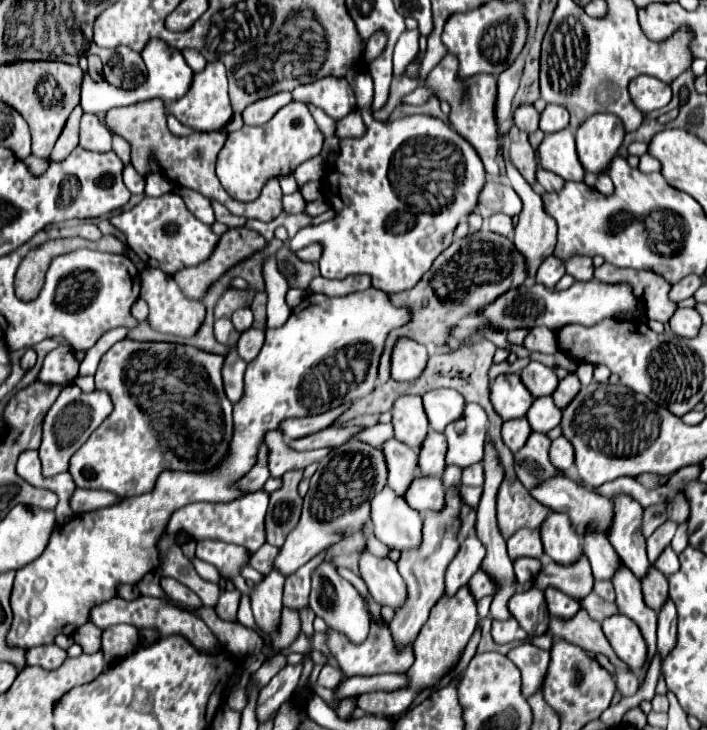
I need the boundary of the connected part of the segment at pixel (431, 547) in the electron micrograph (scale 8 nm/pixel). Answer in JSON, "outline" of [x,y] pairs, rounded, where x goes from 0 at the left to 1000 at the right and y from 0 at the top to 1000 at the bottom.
{"outline":[[[645,666],[631,668],[631,693],[620,701],[608,701],[608,699],[600,701],[594,748],[566,756],[566,764],[563,764],[560,775],[563,775],[566,789],[574,797],[574,825],[566,833],[560,833],[557,847],[552,852],[554,871],[566,885],[577,882],[577,879],[586,879],[594,860],[605,849],[605,838],[611,836],[617,822],[628,814],[628,786],[631,786],[634,773],[639,770],[639,764],[645,762],[648,748],[651,748],[651,742],[648,742],[651,693],[653,693],[651,671]]]}

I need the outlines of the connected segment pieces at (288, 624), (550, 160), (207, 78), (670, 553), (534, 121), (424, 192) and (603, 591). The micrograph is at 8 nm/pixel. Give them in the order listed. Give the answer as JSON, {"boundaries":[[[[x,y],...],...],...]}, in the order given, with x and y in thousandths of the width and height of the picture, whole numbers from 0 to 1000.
{"boundaries":[[[[399,833],[399,855],[396,863],[385,871],[385,893],[396,893],[407,888],[416,874],[424,868],[424,847],[421,838],[413,833]]],[[[798,175],[789,181],[772,184],[761,200],[761,214],[764,214],[761,225],[778,236],[784,236],[784,219],[815,214],[815,197],[812,197],[809,178]]],[[[303,82],[303,85],[294,85],[286,99],[274,99],[266,126],[257,134],[232,142],[232,151],[235,151],[235,159],[238,156],[249,159],[249,164],[269,173],[272,178],[314,178],[314,175],[320,175],[320,170],[328,162],[328,145],[322,137],[322,110],[320,110],[317,88],[311,82]]],[[[942,748],[939,756],[931,762],[931,767],[925,770],[925,775],[939,786],[939,789],[948,789],[950,784],[956,784],[956,778],[962,778],[962,770],[959,770],[959,759],[950,753],[950,748]]],[[[736,142],[730,151],[727,151],[727,170],[752,184],[755,178],[761,178],[761,153],[752,142]]],[[[513,92],[492,97],[488,105],[498,118],[518,181],[509,189],[484,189],[478,219],[464,227],[455,247],[455,268],[472,288],[472,299],[450,310],[427,312],[410,332],[410,345],[436,334],[455,337],[453,373],[467,384],[487,384],[498,375],[518,375],[526,392],[540,400],[569,400],[588,392],[594,378],[605,373],[617,351],[642,329],[642,312],[673,285],[682,252],[676,252],[676,214],[673,205],[631,167],[605,159],[574,159],[563,164],[529,164],[523,148],[529,119],[525,104]]],[[[843,795],[843,797],[840,797],[840,811],[843,811],[851,822],[860,822],[860,825],[868,825],[868,822],[871,822],[868,805],[866,805],[866,797],[863,797],[863,795]]]]}

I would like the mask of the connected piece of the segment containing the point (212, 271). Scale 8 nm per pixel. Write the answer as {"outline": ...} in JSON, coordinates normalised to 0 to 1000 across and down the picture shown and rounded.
{"outline":[[[328,312],[328,315],[320,315],[320,318],[311,323],[311,332],[306,334],[306,340],[303,340],[303,345],[300,345],[300,351],[297,351],[294,356],[283,359],[283,362],[277,362],[277,364],[252,370],[252,373],[246,375],[246,384],[249,384],[249,389],[255,392],[255,397],[257,397],[266,408],[283,411],[283,408],[291,403],[291,397],[297,395],[297,389],[300,389],[303,384],[308,384],[325,364],[331,364],[331,362],[337,362],[339,356],[351,353],[356,345],[362,345],[362,342],[371,340],[373,334],[376,334],[376,329],[373,329],[365,318],[359,318],[359,315],[351,315],[351,312]]]}

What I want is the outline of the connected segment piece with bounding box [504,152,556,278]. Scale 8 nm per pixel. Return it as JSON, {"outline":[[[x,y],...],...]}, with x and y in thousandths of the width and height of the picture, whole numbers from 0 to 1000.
{"outline":[[[713,208],[713,222],[716,222],[716,241],[721,255],[730,260],[730,266],[738,274],[738,290],[733,293],[733,307],[727,312],[727,334],[730,340],[736,340],[736,345],[741,345],[741,353],[747,356],[747,373],[750,381],[755,381],[758,367],[767,362],[767,356],[772,351],[778,351],[784,345],[786,337],[786,304],[781,301],[781,296],[769,288],[769,277],[767,268],[761,263],[755,263],[755,258],[738,244],[738,238],[727,230],[727,225],[719,219],[719,211]]]}

